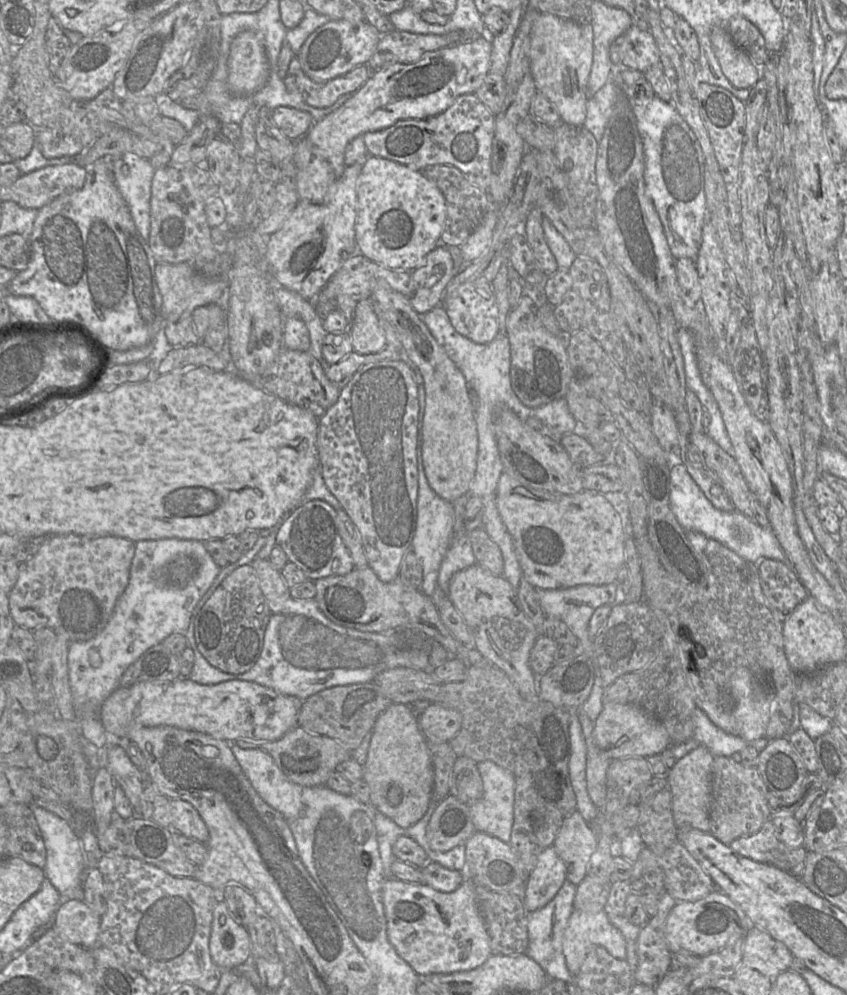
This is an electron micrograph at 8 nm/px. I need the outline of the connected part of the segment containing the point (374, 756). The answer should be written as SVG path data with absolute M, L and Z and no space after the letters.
M392 703L375 722L370 733L367 758L362 766L362 780L370 790L370 804L401 828L417 823L431 801L434 772L429 751L418 717L408 707Z

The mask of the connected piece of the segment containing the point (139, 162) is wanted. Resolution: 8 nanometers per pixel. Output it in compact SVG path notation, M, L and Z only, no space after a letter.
M125 153L114 161L114 180L127 203L140 235L147 240L150 231L151 186L155 169L149 159L133 153Z

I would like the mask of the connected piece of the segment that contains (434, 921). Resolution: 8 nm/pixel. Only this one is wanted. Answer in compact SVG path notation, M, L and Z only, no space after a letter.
M392 877L386 879L382 888L382 902L388 940L420 977L473 970L492 955L489 933L476 902L474 887L470 880L464 880L455 891L446 893L426 884L411 884Z

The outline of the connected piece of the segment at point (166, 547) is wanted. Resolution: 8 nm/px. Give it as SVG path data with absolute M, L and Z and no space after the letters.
M159 538L136 541L128 585L118 600L115 609L102 631L90 640L70 642L68 647L68 670L77 721L81 735L97 747L107 748L107 739L100 710L104 701L120 686L125 670L144 652L173 633L185 633L192 622L195 607L210 588L220 572L205 548L205 541L188 538Z

